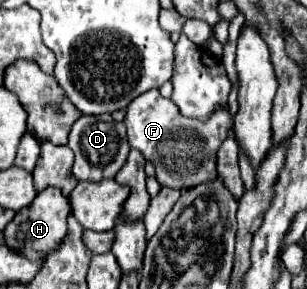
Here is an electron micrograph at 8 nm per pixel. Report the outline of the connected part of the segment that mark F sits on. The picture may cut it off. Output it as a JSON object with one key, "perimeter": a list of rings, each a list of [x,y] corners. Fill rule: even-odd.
{"perimeter":[[[154,89],[130,103],[124,123],[128,127],[130,147],[138,149],[146,161],[156,165],[156,179],[166,187],[190,189],[216,177],[216,153],[228,135],[232,119],[228,109],[214,111],[206,123],[182,117],[178,107]]]}

